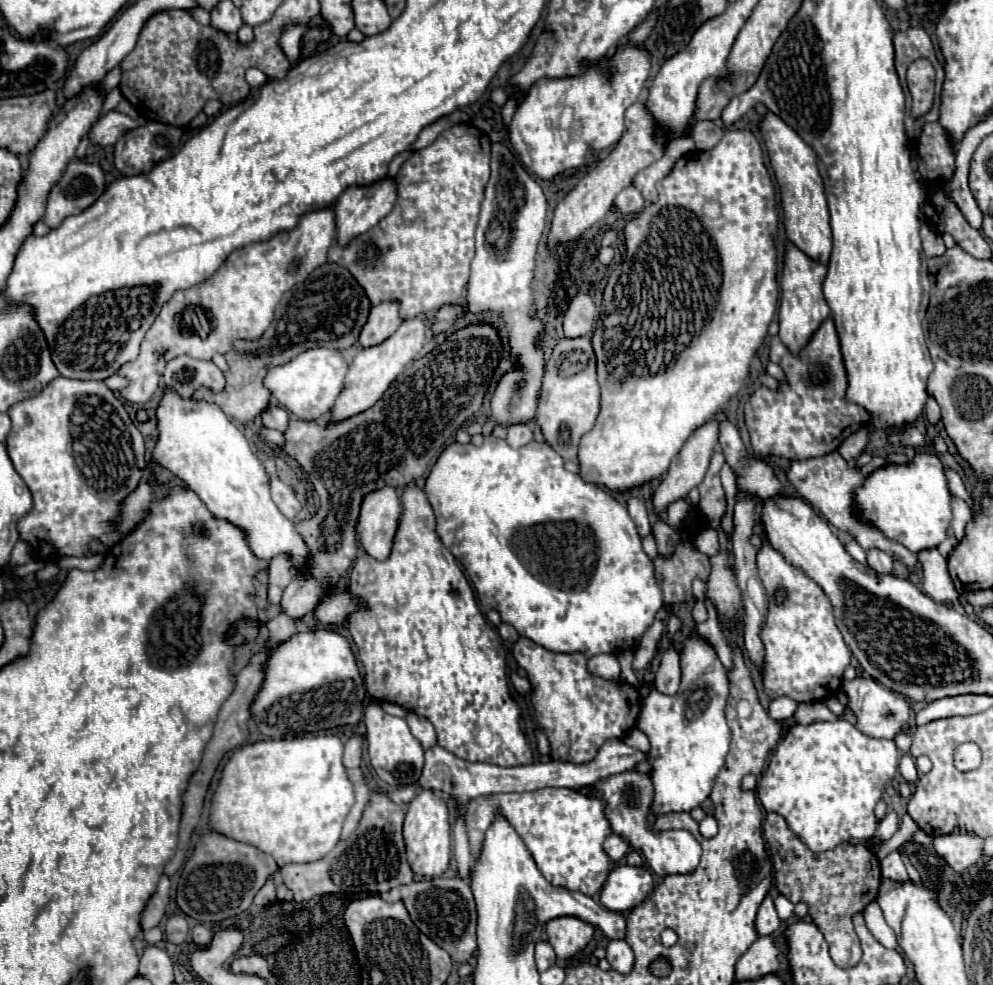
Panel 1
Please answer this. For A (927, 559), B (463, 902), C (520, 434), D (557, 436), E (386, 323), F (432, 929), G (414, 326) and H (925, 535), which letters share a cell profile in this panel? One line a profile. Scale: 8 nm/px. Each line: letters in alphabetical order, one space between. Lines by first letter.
A
B F
C
D
E
G
H

